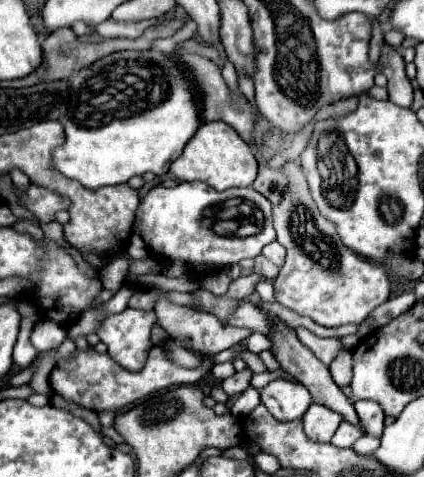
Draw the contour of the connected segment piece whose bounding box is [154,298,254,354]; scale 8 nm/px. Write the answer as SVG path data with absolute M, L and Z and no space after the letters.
M160 298L158 304L156 304L156 316L158 316L158 324L174 338L186 338L190 342L190 348L194 352L200 352L200 354L218 354L226 348L232 348L236 346L238 342L242 342L244 338L248 338L250 332L248 328L234 328L234 326L224 326L220 324L220 320L212 314L206 314L206 312L194 312L194 310L188 310L186 306L174 306L170 304L168 300Z

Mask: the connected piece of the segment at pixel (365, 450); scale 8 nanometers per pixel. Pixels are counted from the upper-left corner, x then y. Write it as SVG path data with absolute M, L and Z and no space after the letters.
M364 434L360 440L356 440L356 442L352 444L352 450L358 452L360 456L370 456L378 446L380 446L380 440L378 440L378 438Z

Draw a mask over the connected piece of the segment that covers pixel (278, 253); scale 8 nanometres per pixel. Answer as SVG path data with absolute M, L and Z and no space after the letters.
M270 242L270 244L262 250L262 254L264 254L268 260L272 260L278 268L284 264L284 256L286 256L286 252L284 252L284 248L282 248L278 242Z

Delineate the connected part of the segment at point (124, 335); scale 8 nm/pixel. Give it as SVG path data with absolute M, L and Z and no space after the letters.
M124 310L120 314L108 316L96 334L108 346L112 360L128 370L140 370L152 346L150 330L154 324L154 312Z

